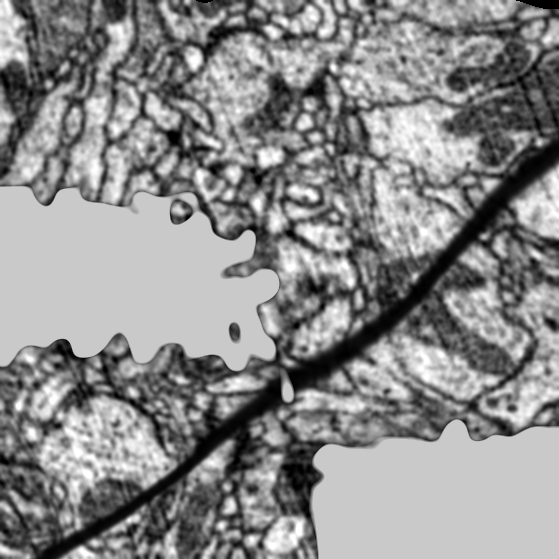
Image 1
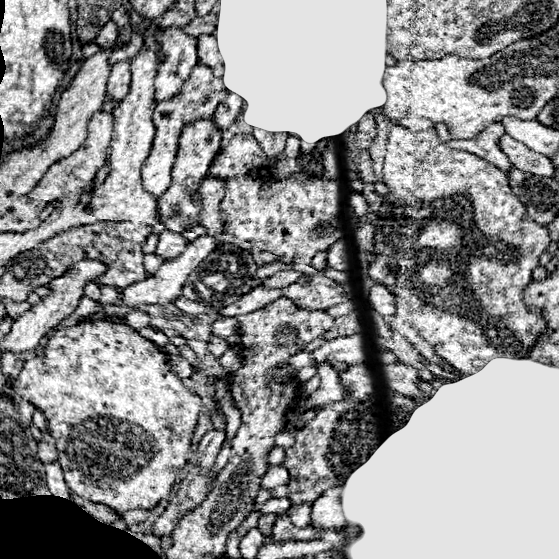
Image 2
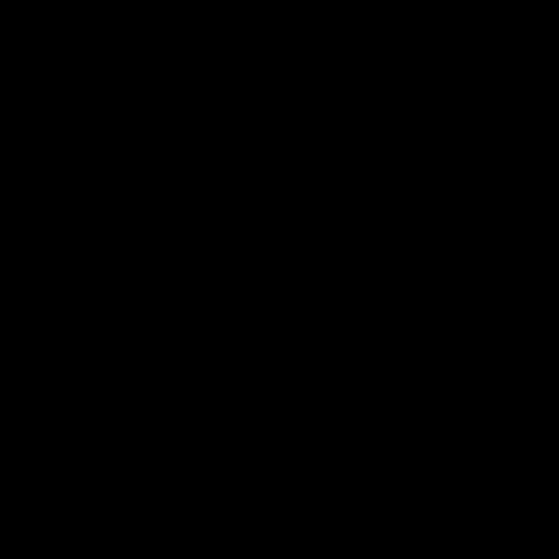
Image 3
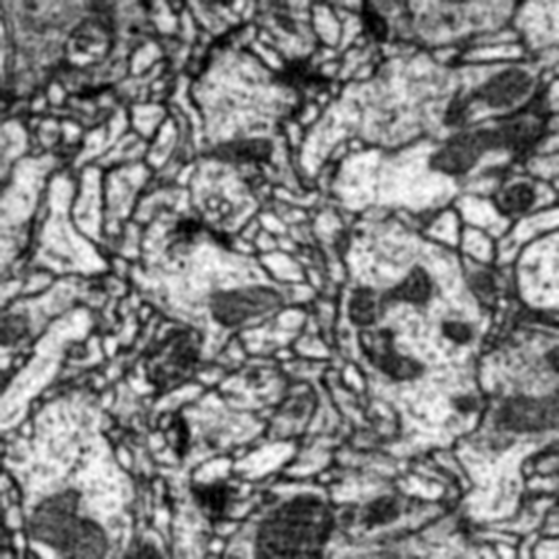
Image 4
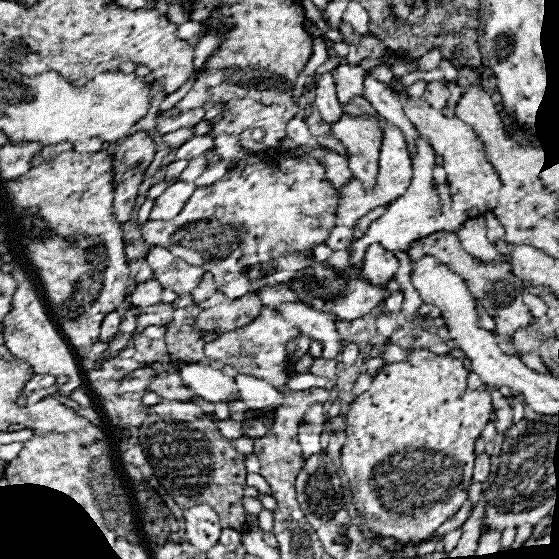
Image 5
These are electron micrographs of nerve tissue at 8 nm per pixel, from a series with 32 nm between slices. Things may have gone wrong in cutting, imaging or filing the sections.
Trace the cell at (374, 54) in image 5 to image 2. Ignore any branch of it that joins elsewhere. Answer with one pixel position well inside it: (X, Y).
(199, 27)

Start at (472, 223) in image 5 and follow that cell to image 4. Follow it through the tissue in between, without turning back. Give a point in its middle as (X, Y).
(37, 281)

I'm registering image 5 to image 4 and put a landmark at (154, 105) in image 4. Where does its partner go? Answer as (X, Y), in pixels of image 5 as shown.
(341, 66)

